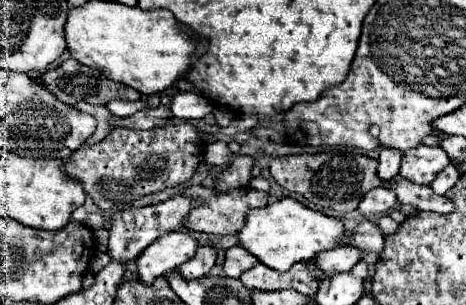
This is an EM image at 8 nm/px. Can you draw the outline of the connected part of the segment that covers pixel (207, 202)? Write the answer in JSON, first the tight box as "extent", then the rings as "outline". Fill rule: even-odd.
{"extent":[181,186,267,234],"outline":[[[189,186],[181,194],[185,196],[195,196],[201,198],[197,206],[191,208],[187,218],[183,220],[183,228],[191,232],[207,232],[207,234],[235,234],[245,220],[245,212],[251,208],[263,208],[267,206],[267,194],[253,190],[249,186],[245,188],[235,188],[235,190],[215,190],[215,188],[205,188],[205,186]]]}

